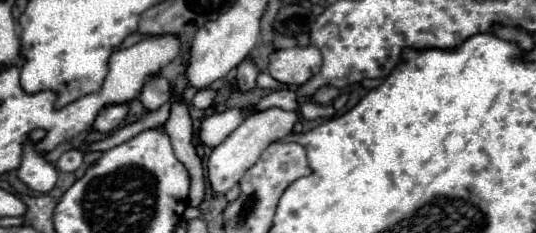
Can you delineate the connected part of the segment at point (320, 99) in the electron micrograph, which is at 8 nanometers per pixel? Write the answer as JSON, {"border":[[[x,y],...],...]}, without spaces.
{"border":[[[325,85],[323,89],[319,89],[319,91],[313,95],[313,99],[315,99],[317,103],[321,103],[321,105],[331,103],[335,97],[337,97],[337,89],[331,87],[331,85]]]}

